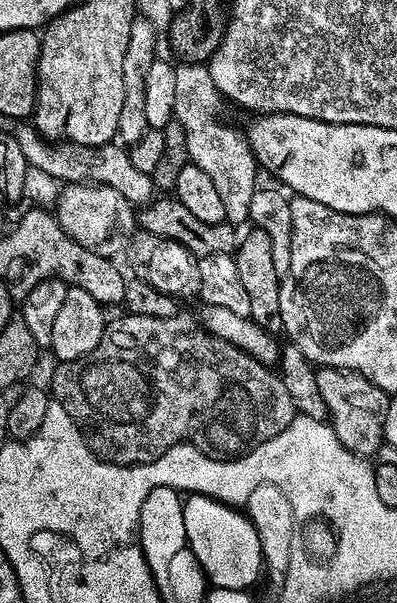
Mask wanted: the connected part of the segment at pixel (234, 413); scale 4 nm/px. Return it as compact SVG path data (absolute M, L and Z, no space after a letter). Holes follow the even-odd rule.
M125 313L121 319L114 323L106 323L103 337L90 355L85 355L70 363L57 363L54 368L52 398L59 405L63 405L63 409L71 417L71 421L81 430L81 435L90 451L101 462L113 463L117 467L139 467L143 463L150 463L163 457L163 453L167 453L167 449L176 447L178 443L190 443L192 447L198 447L211 459L226 461L239 459L247 453L260 449L264 443L271 441L277 435L284 435L287 428L293 426L295 418L293 402L287 394L287 389L283 389L280 374L250 358L245 351L241 351L238 347L209 335L203 327L198 325L192 314L178 313L175 317L156 319L155 317L139 317ZM169 335L181 335L181 347Z

